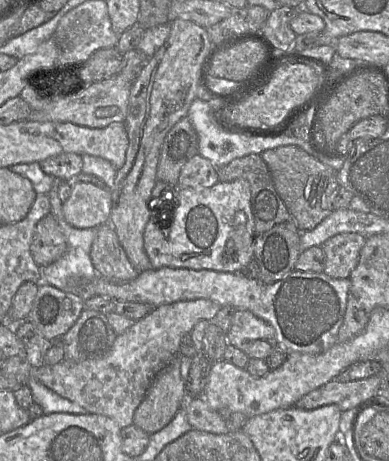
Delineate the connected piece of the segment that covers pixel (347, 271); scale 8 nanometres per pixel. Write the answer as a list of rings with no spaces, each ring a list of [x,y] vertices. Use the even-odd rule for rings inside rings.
[[[352,232],[337,234],[329,238],[321,246],[325,255],[323,273],[336,279],[350,277],[358,264],[365,242],[365,237]]]

